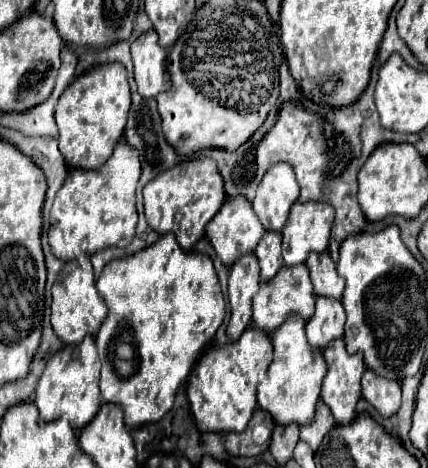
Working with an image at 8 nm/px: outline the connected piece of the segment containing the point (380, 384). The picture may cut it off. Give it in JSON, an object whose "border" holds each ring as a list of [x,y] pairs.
{"border":[[[365,370],[361,378],[363,398],[383,416],[389,418],[399,410],[401,404],[401,386],[399,382],[389,382],[381,378],[379,374],[373,374],[373,370]]]}

